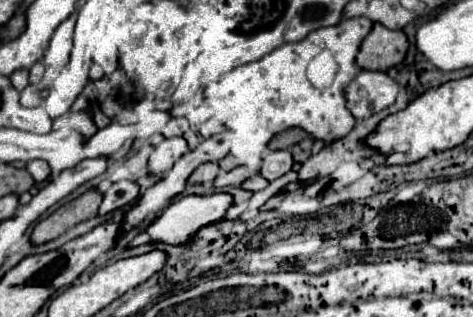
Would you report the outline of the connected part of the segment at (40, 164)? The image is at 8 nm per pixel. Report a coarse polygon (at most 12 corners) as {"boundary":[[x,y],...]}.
{"boundary":[[30,161],[30,175],[42,183],[50,177],[50,165],[46,161]]}

